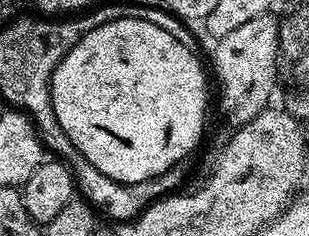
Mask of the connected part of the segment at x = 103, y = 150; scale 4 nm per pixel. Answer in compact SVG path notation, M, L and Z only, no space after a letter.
M152 17L115 19L84 32L52 74L56 124L98 173L106 173L114 181L137 183L166 173L166 169L185 162L204 135L209 76L194 52L192 47L170 37Z

